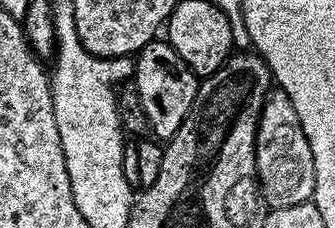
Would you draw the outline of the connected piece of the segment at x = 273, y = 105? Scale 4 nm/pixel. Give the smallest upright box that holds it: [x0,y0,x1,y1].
[255,90,315,209]

